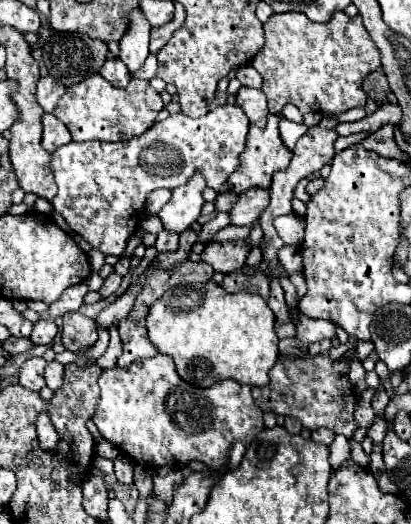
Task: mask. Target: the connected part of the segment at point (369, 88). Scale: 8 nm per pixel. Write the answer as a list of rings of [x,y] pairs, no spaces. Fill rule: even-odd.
[[[382,70],[370,72],[370,74],[364,78],[364,82],[362,82],[362,90],[364,90],[372,100],[376,100],[378,104],[384,104],[384,102],[386,102],[386,94],[390,92],[384,72],[382,72]]]

